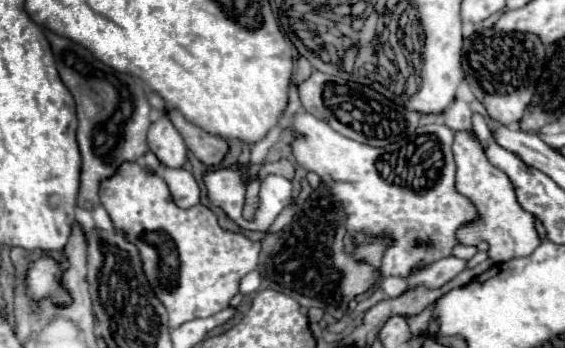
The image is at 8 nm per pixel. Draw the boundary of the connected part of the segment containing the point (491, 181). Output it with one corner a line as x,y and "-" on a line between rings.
456,132
452,150
454,150
454,162
456,162
456,188
458,188
458,192
468,196
478,210
478,218
458,230
460,244
476,246
478,242
486,240
490,244
488,258
494,264
522,258
522,256
528,256
530,252
534,252
542,242
536,232
536,218
518,204
510,178
486,160
482,146
478,144
478,140
474,136
470,136
470,132

